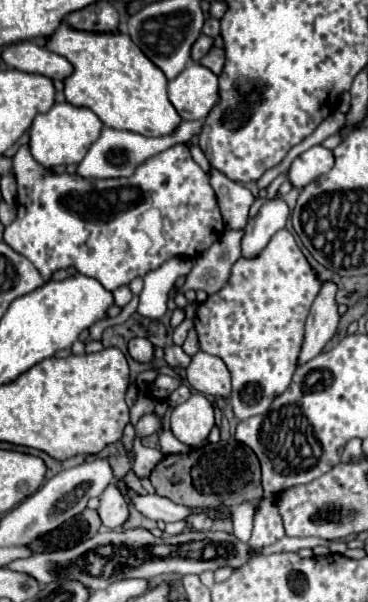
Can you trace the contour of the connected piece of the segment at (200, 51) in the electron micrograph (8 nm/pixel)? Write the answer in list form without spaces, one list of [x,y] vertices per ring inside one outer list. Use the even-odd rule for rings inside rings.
[[[199,35],[199,39],[195,41],[195,45],[191,49],[191,59],[193,61],[199,61],[201,57],[205,57],[209,53],[211,47],[213,47],[213,39],[207,37],[207,35]]]

